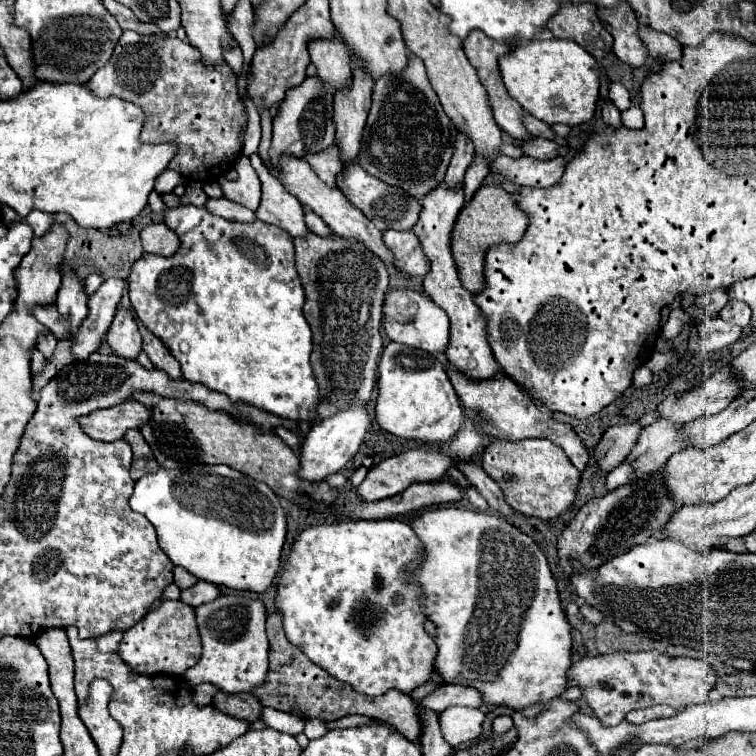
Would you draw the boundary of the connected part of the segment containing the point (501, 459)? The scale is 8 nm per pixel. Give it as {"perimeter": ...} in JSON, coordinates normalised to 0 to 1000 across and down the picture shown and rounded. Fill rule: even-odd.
{"perimeter":[[[724,581],[692,583],[649,583],[639,602],[636,615],[644,628],[663,644],[671,665],[692,679],[713,687],[731,687],[753,673],[769,636],[769,626],[750,607],[747,597]]]}

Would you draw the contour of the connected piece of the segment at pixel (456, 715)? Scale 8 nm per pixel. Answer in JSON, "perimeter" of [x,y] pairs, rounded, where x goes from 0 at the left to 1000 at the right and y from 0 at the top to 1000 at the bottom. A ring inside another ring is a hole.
{"perimeter":[[[594,935],[581,946],[583,972],[597,983],[597,988],[604,988],[610,983],[626,980],[636,972],[639,959],[639,940],[628,935]]]}

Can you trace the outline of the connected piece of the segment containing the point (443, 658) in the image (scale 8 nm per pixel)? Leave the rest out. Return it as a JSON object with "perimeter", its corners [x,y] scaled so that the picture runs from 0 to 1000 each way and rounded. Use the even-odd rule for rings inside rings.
{"perimeter":[[[581,671],[581,673],[567,673],[552,681],[549,687],[541,689],[544,700],[552,705],[560,726],[560,737],[546,742],[541,747],[541,758],[546,769],[557,776],[557,800],[567,821],[575,824],[575,851],[578,851],[578,869],[575,869],[575,888],[583,893],[586,903],[597,906],[618,906],[628,909],[639,919],[642,933],[660,933],[660,935],[676,935],[681,940],[689,940],[702,933],[724,930],[726,925],[742,919],[750,911],[750,888],[755,882],[755,824],[742,806],[742,792],[739,792],[739,779],[737,769],[729,758],[729,750],[724,745],[721,731],[716,724],[692,702],[687,702],[679,692],[673,692],[668,684],[652,681],[652,679],[636,679],[636,676],[623,676],[623,673],[607,673],[607,671]]]}

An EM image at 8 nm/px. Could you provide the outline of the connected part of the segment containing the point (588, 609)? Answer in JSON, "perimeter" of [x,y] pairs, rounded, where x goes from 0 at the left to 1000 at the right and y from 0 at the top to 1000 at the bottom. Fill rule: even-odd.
{"perimeter":[[[758,787],[758,795],[769,803],[769,813],[779,821],[779,824],[784,824],[784,827],[792,827],[795,821],[798,821],[798,813],[787,806],[787,803],[782,803],[774,792],[769,792],[769,790],[763,790],[763,787]]]}

